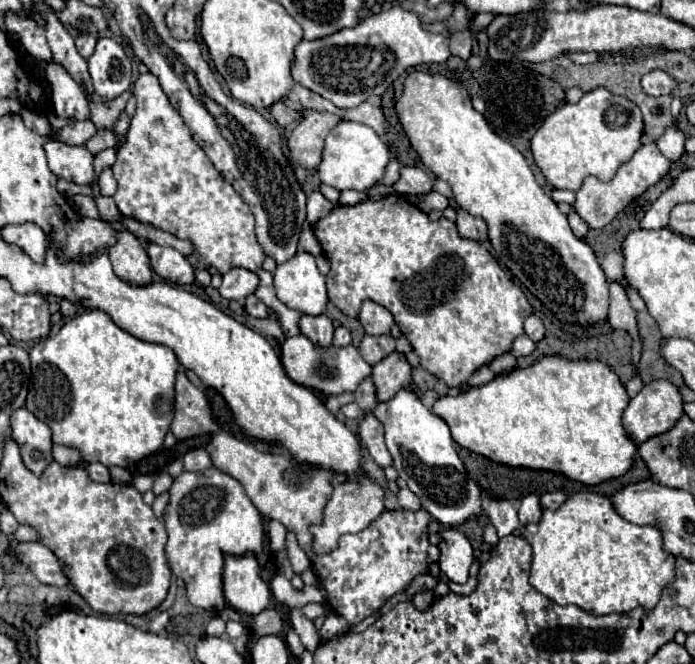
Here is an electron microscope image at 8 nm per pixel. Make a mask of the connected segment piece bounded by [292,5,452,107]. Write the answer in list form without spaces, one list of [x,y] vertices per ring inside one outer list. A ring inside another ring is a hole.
[[[394,5],[378,15],[370,15],[356,27],[342,29],[332,37],[300,41],[294,55],[294,81],[330,99],[336,107],[358,107],[370,95],[382,95],[406,69],[444,63],[448,57],[452,57],[448,39],[422,29],[416,13],[404,11],[400,5]]]

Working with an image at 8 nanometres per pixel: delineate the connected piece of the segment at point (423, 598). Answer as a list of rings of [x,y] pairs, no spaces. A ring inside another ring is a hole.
[[[426,590],[420,593],[417,593],[413,599],[412,602],[414,603],[415,607],[420,610],[426,610],[428,609],[431,604],[434,602],[433,600],[434,594],[431,590]]]

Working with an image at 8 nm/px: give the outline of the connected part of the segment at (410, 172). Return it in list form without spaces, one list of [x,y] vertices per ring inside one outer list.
[[[404,166],[400,181],[394,185],[394,189],[400,195],[414,193],[420,197],[420,195],[426,195],[432,191],[432,179],[424,169],[420,169],[418,166]]]

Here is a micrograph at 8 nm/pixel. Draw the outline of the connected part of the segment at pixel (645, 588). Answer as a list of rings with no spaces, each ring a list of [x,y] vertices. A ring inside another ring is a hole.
[[[590,491],[570,495],[558,511],[544,511],[540,523],[526,525],[524,539],[532,545],[530,583],[558,605],[576,605],[582,611],[594,611],[594,615],[628,613],[634,607],[650,611],[658,603],[664,587],[674,581],[676,559],[670,553],[664,553],[658,529],[624,521],[606,495]]]

